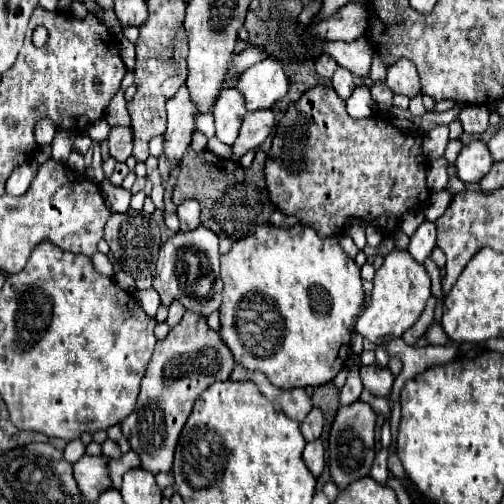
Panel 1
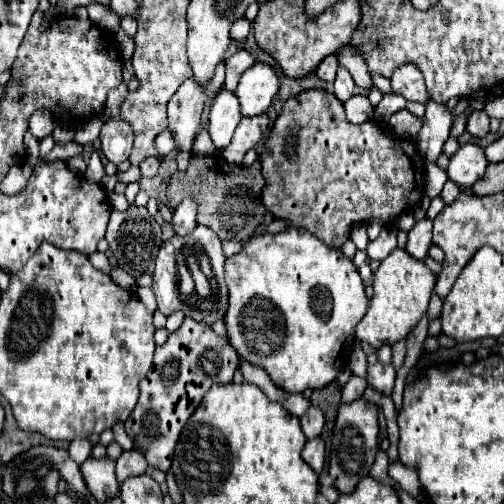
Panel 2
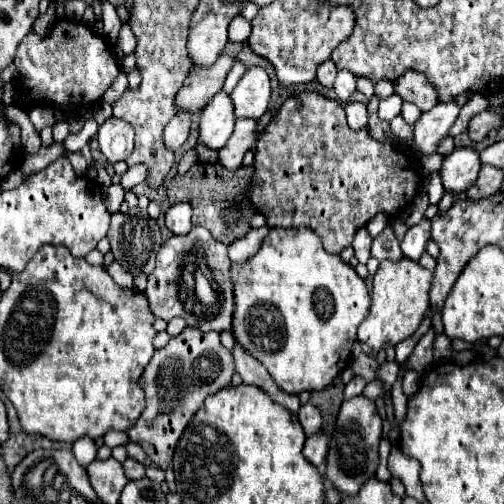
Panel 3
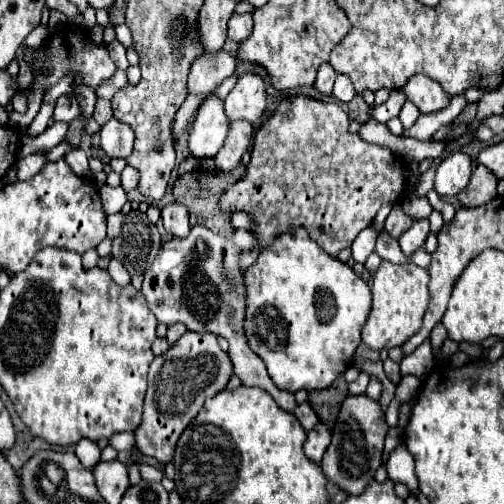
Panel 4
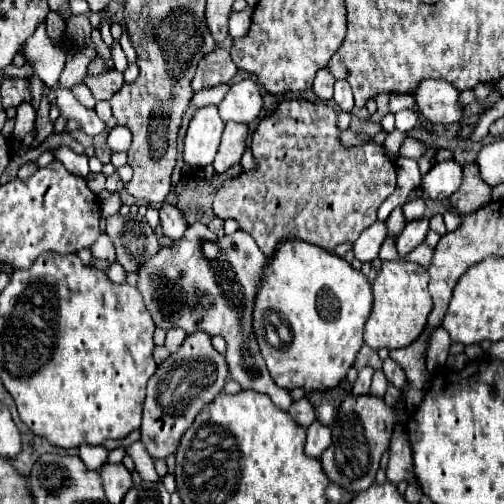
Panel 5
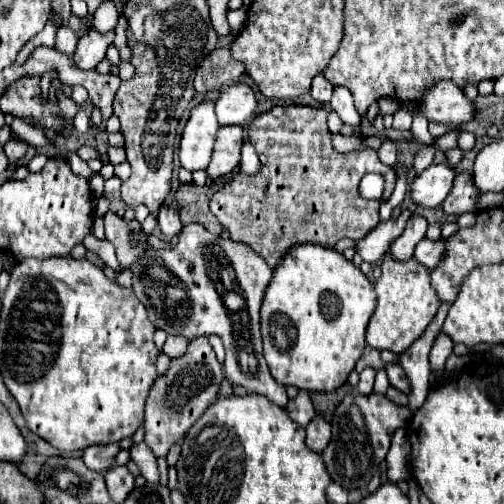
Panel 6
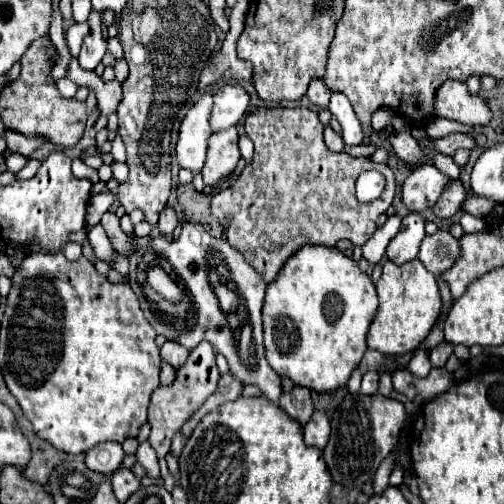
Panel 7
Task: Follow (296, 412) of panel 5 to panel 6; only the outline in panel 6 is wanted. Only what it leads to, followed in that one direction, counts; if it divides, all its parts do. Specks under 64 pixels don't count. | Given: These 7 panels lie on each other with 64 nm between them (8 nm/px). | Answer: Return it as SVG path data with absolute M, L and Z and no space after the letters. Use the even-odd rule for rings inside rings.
M300 390L300 392L296 394L296 398L290 398L290 400L288 400L286 412L288 412L288 416L290 416L296 424L300 424L300 426L308 426L308 422L316 416L314 406L312 406L310 396L308 396L306 390Z

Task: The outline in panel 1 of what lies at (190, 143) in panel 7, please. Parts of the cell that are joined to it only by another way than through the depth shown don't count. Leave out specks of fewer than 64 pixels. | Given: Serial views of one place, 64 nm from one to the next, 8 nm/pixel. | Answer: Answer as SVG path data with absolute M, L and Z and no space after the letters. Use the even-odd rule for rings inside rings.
M224 88L220 98L214 104L214 124L216 124L216 138L228 146L234 144L242 118L246 114L244 98L236 88Z

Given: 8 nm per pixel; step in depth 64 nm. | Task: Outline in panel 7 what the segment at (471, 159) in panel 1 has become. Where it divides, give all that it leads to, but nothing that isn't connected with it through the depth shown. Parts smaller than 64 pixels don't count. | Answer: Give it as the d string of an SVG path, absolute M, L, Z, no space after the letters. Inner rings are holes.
M424 164L404 180L402 184L402 202L412 212L430 210L440 198L448 176L444 176L434 164Z

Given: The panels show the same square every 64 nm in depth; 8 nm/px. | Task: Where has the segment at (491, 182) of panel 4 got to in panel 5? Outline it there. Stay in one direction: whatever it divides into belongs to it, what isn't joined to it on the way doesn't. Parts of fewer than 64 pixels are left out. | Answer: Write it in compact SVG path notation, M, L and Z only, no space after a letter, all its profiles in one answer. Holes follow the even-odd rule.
M476 164L464 166L464 184L450 196L450 206L458 214L476 212L476 208L482 208L490 202L492 188L482 182Z

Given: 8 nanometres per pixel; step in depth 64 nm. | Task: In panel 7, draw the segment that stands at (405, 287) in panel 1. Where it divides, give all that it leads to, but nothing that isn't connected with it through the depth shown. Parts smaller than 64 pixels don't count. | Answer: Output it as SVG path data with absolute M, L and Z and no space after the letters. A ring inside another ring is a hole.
M418 258L402 266L396 266L388 260L384 264L380 280L376 282L376 290L380 298L380 308L370 324L368 346L382 354L414 352L426 340L442 310L442 298L436 284L436 276L428 272Z

